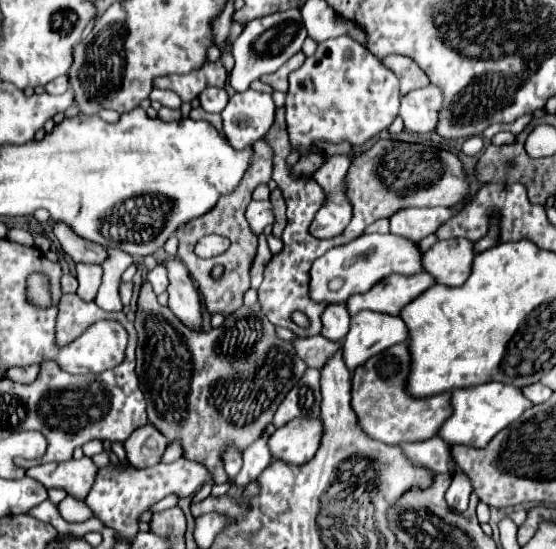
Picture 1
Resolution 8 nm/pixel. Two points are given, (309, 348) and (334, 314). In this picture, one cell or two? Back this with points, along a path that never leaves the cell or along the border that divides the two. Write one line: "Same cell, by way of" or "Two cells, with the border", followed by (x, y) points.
Two cells, with the border (321, 334), (323, 337), (325, 337), (325, 339), (329, 339), (329, 341), (341, 343)

